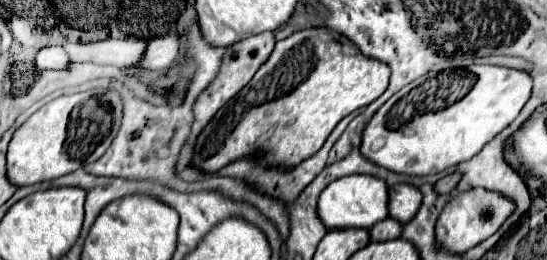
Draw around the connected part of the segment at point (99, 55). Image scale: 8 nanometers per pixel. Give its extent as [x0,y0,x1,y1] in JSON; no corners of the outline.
[65,39,145,67]

